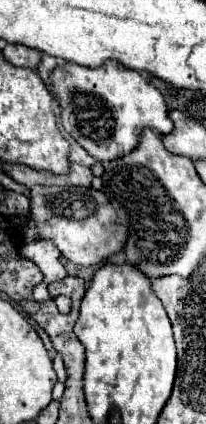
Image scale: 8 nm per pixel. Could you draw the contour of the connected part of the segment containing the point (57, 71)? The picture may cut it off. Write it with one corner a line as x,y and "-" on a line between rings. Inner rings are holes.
64,62
52,70
50,80
52,80
54,98
58,102
60,122
64,130
98,162
116,160
130,154
138,146
142,128
152,128
158,134
170,134
172,130
172,120
168,118
168,106
162,94
148,80
144,80
140,72
124,68
118,62
106,62
106,66
96,66
96,68
78,66
74,62

